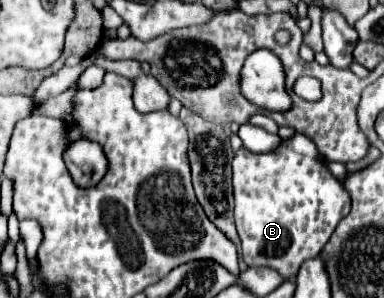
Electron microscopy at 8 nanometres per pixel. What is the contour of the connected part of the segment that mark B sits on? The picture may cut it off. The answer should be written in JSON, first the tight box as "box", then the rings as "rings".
{"box":[235,134,349,280],"rings":[[[303,134],[283,140],[275,152],[255,154],[247,148],[235,152],[235,224],[247,266],[267,266],[277,270],[285,280],[295,278],[301,264],[319,256],[339,220],[349,214],[349,194],[339,180],[317,162],[317,154],[313,140]]]}

